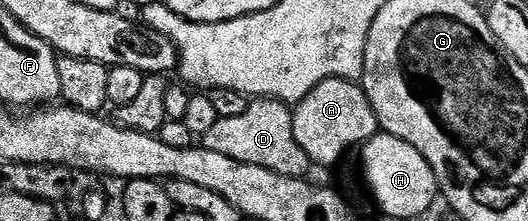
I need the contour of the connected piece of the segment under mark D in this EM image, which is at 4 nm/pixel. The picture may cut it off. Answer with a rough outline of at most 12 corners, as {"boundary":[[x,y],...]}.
{"boundary":[[252,100],[221,117],[202,148],[286,177],[313,169],[292,106]]}

